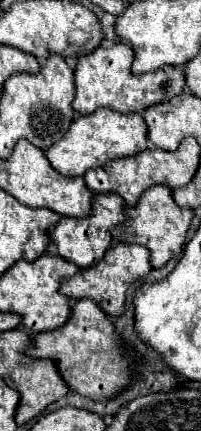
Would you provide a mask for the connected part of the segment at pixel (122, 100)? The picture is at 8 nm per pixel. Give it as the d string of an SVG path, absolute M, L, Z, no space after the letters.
M117 42L111 48L101 48L99 46L89 56L79 58L77 60L77 68L75 68L77 94L75 94L75 100L73 100L73 108L79 114L91 114L97 108L113 108L113 110L121 110L121 112L143 112L145 108L155 106L155 104L163 104L167 100L179 96L185 90L185 72L183 72L181 66L161 66L155 72L147 72L147 74L137 76L131 70L133 60L135 60L135 52L133 52L133 46L127 44L127 42Z

